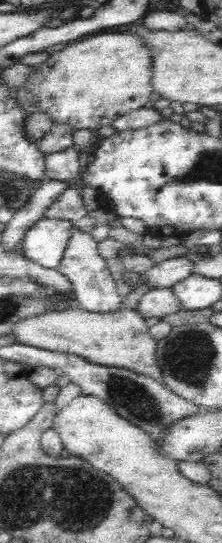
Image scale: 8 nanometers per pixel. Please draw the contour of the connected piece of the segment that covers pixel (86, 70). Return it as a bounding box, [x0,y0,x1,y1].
[22,32,152,130]

